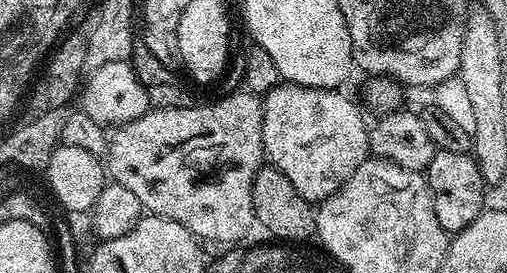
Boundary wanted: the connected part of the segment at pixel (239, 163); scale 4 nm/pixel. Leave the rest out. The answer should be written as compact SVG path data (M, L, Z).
M247 91L232 93L229 97L224 97L221 101L214 102L213 105L193 103L189 105L188 108L149 108L148 112L143 113L138 119L119 126L119 128L111 134L108 143L108 152L106 154L107 172L115 184L127 187L131 193L138 195L138 203L147 210L149 214L157 217L165 217L174 223L182 223L182 227L186 227L186 231L193 233L201 242L240 241L247 235L248 228L253 228L254 225L254 218L252 216L252 184L256 178L256 172L262 168L266 161L262 139L263 111L264 107L261 98L257 96L257 94Z

